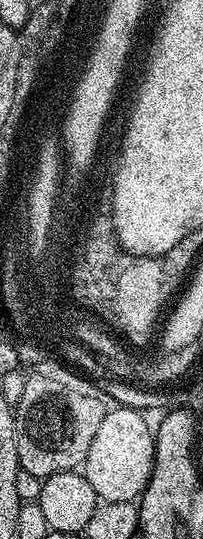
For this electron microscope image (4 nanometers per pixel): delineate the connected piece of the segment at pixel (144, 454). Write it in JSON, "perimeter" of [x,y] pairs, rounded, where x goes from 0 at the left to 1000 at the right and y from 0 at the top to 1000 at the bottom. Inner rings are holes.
{"perimeter":[[[552,755],[517,764],[502,787],[463,805],[463,822],[424,844],[404,876],[463,904],[498,931],[665,931],[749,887],[759,866],[759,796],[685,759]]]}

